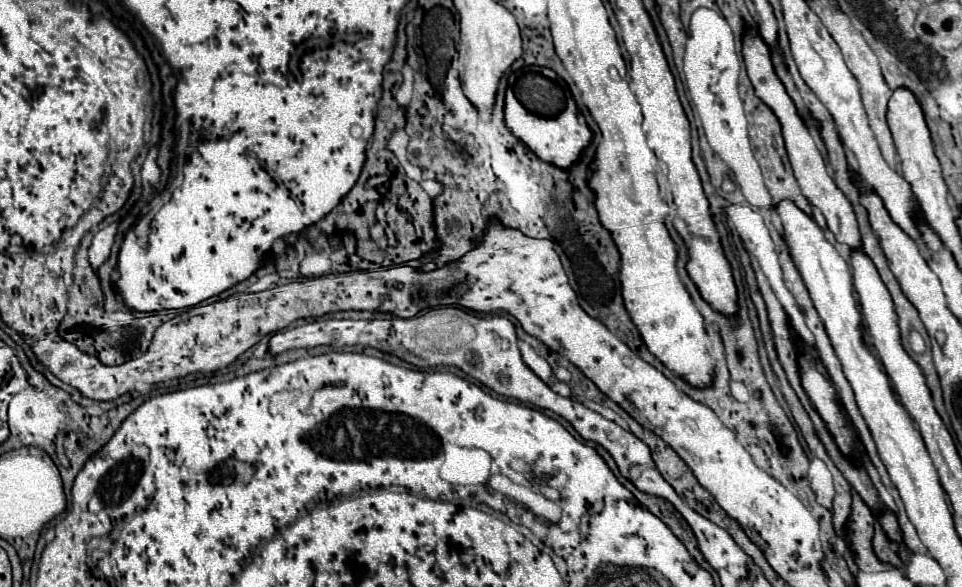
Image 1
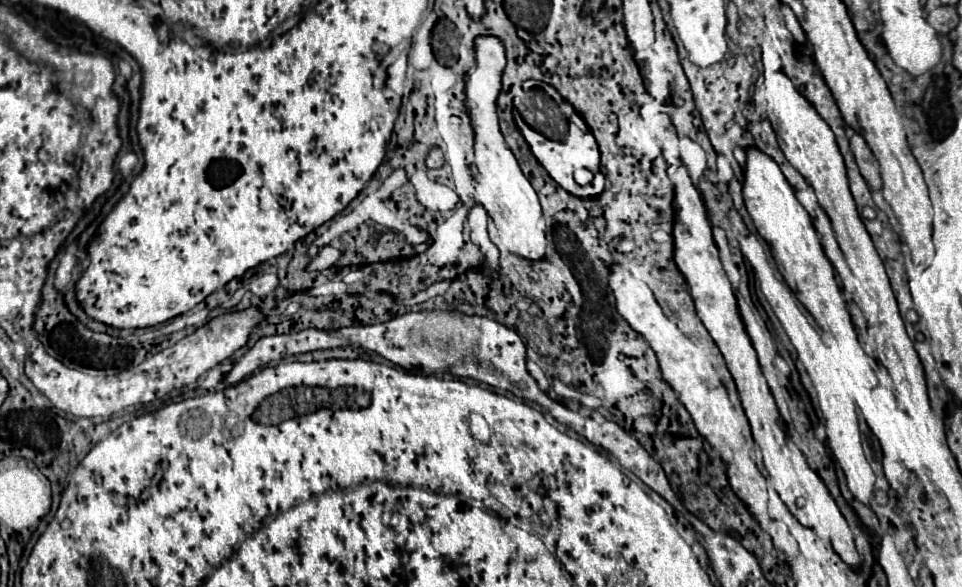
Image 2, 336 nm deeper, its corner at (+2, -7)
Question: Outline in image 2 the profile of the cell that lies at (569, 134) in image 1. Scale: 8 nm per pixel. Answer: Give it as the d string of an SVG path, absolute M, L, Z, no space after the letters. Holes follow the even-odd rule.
M556 91L550 93L550 99L554 103L558 103L558 107L560 107L560 121L562 121L560 127L564 127L564 129L550 129L550 127L544 129L542 127L542 131L540 131L540 129L530 127L522 117L516 117L518 127L524 133L524 137L526 137L528 145L530 145L534 157L538 159L538 163L548 171L548 175L562 189L566 189L570 195L576 195L576 197L598 197L604 191L604 175L600 171L600 151L598 151L598 143L596 143L592 131L588 129L588 125L584 123L584 119L580 117L580 113L576 113L570 103L566 103ZM580 167L588 169L594 175L594 183L580 187L574 181L572 173L574 173L574 169L580 169Z

